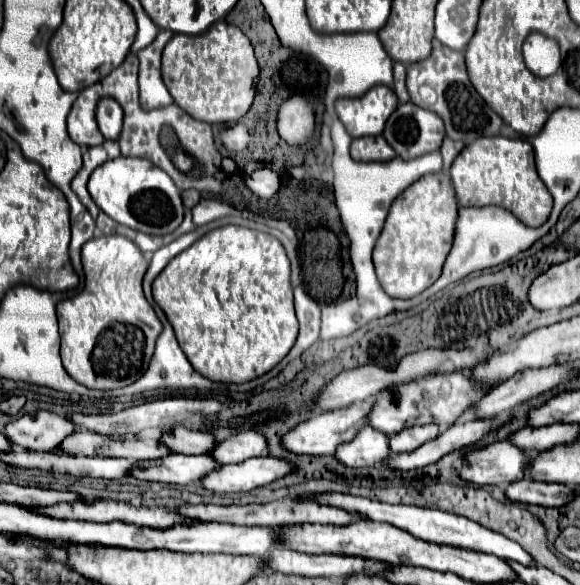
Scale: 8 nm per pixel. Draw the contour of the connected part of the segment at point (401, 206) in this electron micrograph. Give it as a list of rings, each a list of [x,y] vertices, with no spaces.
[[[447,173],[421,177],[393,201],[391,213],[373,251],[375,271],[387,295],[411,299],[421,295],[439,279],[453,245],[457,211],[459,203]]]

